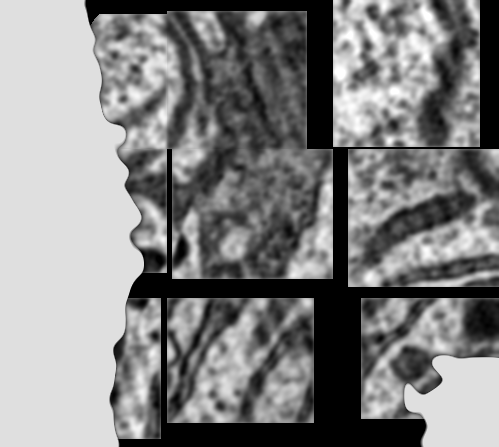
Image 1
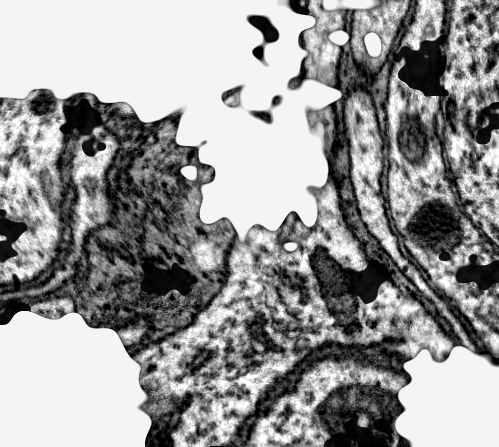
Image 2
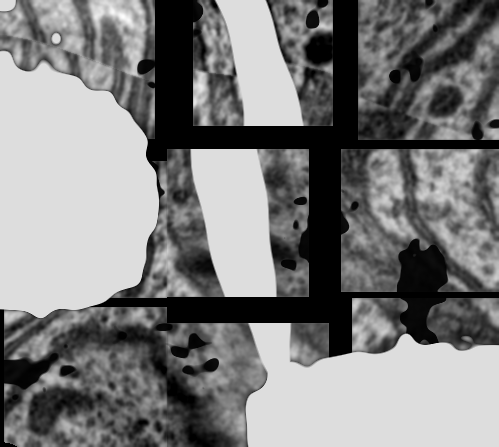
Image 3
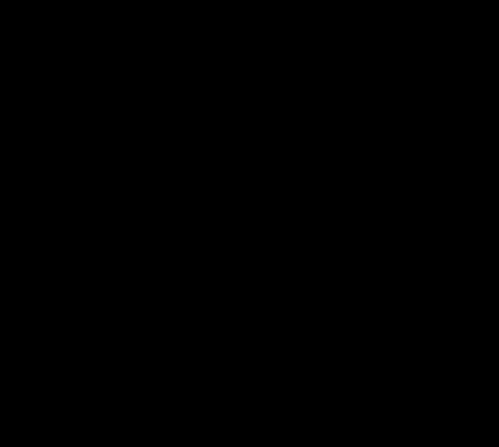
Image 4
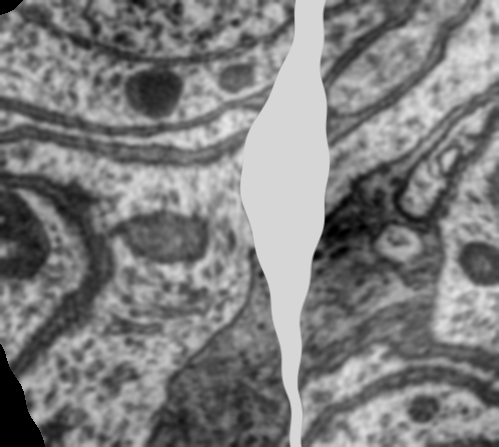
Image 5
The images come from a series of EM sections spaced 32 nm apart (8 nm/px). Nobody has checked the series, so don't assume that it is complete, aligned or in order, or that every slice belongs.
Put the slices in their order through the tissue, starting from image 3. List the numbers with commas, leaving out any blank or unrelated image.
3, 1, 5, 2

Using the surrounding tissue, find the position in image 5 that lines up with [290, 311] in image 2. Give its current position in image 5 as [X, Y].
[159, 299]

